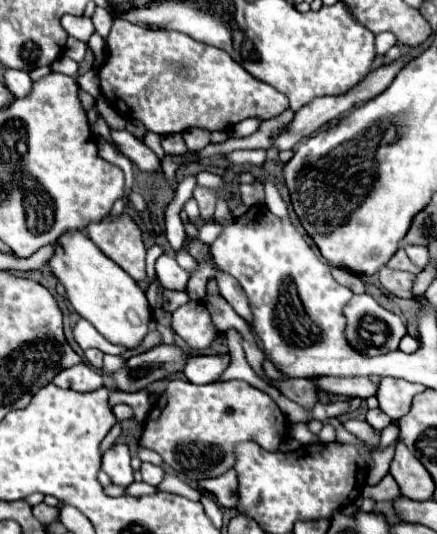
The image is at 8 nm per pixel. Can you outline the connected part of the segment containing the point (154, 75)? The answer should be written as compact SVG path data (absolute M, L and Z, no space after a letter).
M115 20L107 36L107 60L99 70L101 92L127 120L139 120L155 134L177 134L189 128L229 130L245 118L269 120L289 108L287 96L253 78L229 54L195 42L191 36L151 30Z

